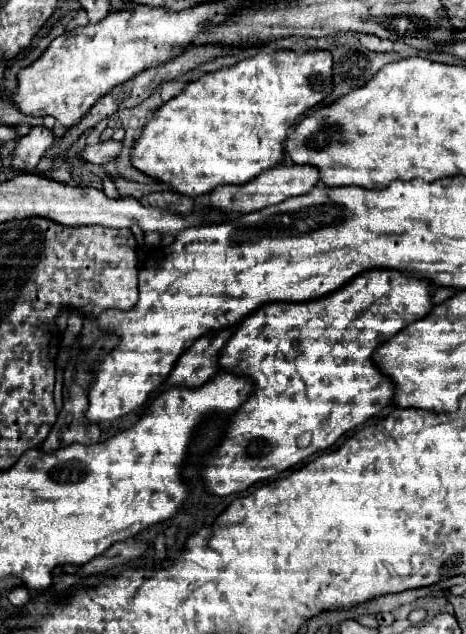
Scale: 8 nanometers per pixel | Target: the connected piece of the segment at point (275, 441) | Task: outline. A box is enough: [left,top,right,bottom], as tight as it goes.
[203,268,433,496]

